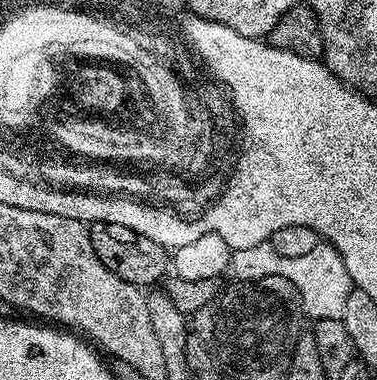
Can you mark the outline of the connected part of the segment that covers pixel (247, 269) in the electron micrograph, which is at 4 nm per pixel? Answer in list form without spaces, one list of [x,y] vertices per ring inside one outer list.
[[[322,240],[313,248],[313,252],[305,256],[277,256],[273,252],[270,241],[253,244],[253,248],[241,248],[231,251],[230,277],[236,283],[256,282],[265,276],[281,276],[293,284],[299,293],[299,302],[303,305],[304,315],[308,319],[333,318],[342,315],[345,300],[349,300],[351,291],[351,277],[345,272],[345,260],[333,248],[330,242]]]

